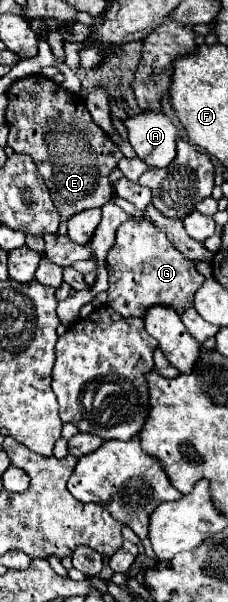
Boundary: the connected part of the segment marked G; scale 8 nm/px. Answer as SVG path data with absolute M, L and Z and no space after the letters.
M132 217L118 227L116 243L108 251L106 265L110 275L106 305L124 317L144 317L144 313L154 305L170 305L172 309L176 309L176 313L184 313L184 309L194 305L194 295L204 283L204 277L196 271L196 265L188 261L182 253L178 253L168 237L160 229L156 229L156 225L152 225L152 221L148 221L146 217Z

